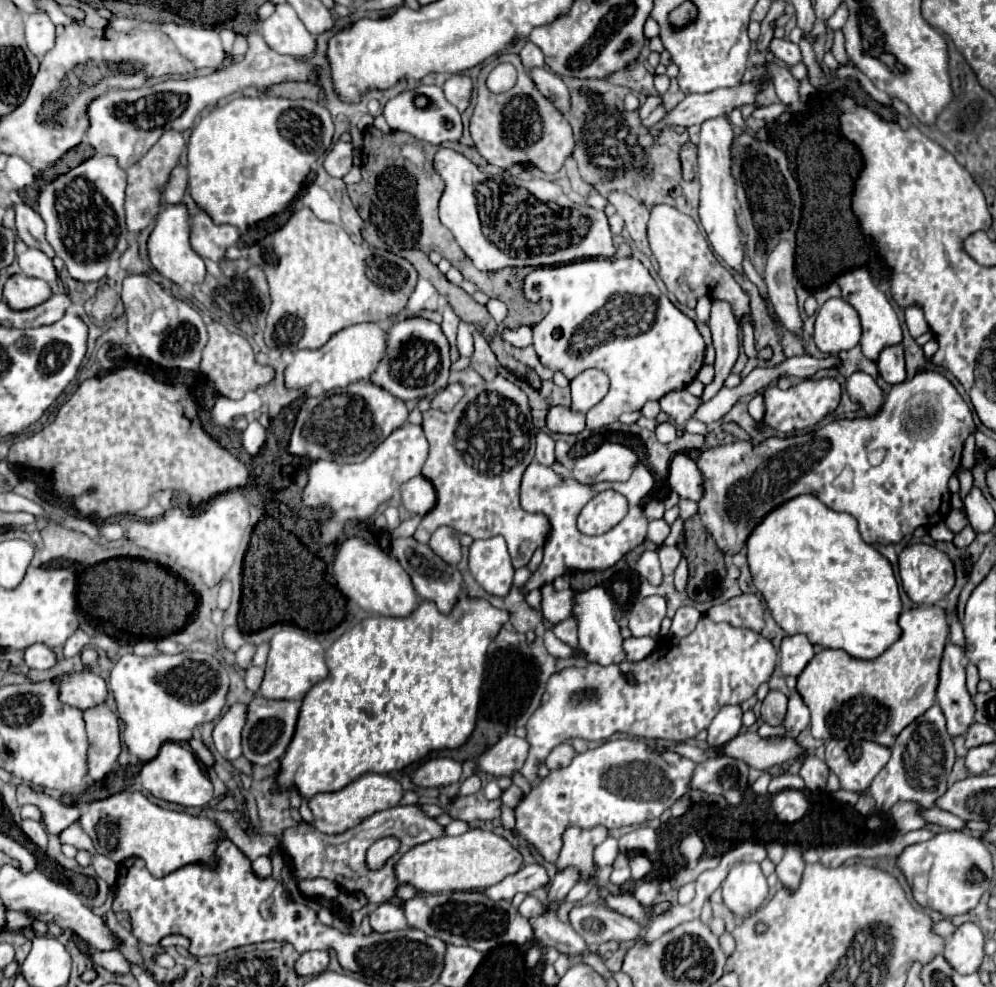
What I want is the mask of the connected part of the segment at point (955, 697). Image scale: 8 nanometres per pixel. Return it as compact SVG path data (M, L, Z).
M947 644L943 652L937 686L937 704L945 714L947 732L951 736L965 734L967 728L973 724L975 704L965 686L963 650L953 644Z

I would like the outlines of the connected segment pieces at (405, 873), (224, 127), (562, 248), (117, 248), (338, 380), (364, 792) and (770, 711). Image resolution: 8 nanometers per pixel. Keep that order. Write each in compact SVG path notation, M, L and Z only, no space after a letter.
M473 828L461 836L443 836L415 846L401 856L397 864L397 878L405 884L415 886L421 892L437 894L451 890L485 890L491 884L519 872L523 866L523 854L509 844L509 840Z
M239 96L225 106L213 108L195 124L189 144L189 192L199 210L207 212L215 224L231 224L245 232L251 224L279 214L297 196L301 182L309 174L309 166L329 148L333 136L333 122L329 110L311 100L287 98L249 98Z
M451 148L437 150L435 170L445 182L439 218L479 270L557 266L583 258L611 258L615 254L605 212L569 202L557 182L545 178L529 182L509 176L489 178L469 158Z
M95 154L41 188L39 214L47 222L47 242L63 258L75 280L95 282L105 278L109 262L127 248L123 202L125 172L113 156Z
M363 322L349 328L339 330L331 336L331 340L317 350L299 350L295 354L293 364L285 370L285 386L287 388L305 388L313 382L319 382L325 390L345 388L347 384L371 378L371 372L383 360L383 352L387 350L387 328L377 322Z
M363 774L343 790L317 794L311 800L307 800L307 804L315 814L317 830L321 830L323 834L343 834L347 832L347 828L355 828L355 824L361 824L363 820L367 820L367 816L373 816L375 812L397 806L401 798L403 798L403 788L397 780L383 774Z
M771 690L761 706L763 722L769 726L779 726L783 724L785 714L787 714L787 696L777 690Z

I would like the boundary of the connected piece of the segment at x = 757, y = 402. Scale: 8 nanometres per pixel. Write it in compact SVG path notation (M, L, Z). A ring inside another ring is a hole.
M757 394L753 396L753 400L749 402L749 414L759 422L763 418L763 412L765 412L765 406L763 406L763 396Z

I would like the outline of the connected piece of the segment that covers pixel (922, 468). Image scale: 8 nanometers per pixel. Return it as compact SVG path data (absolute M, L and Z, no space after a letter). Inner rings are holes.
M921 370L911 380L895 384L887 394L879 414L873 418L837 420L817 432L795 438L767 438L761 444L733 442L715 450L703 450L697 458L697 466L705 476L705 496L699 502L699 514L715 538L719 550L731 556L743 548L753 526L759 524L767 512L799 494L813 494L827 508L855 516L859 522L859 532L867 544L899 542L917 526L933 526L945 520L951 510L951 492L947 482L961 464L965 438L975 430L977 428L971 410L955 386L937 370ZM871 452L883 454L881 462L871 460ZM845 466L853 470L851 490L839 490L833 486L833 480Z

